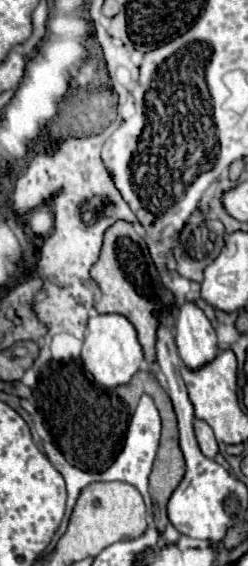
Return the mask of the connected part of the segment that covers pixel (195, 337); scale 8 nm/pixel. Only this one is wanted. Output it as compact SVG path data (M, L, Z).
M194 302L180 304L174 336L182 362L192 370L204 366L218 354L214 328Z

